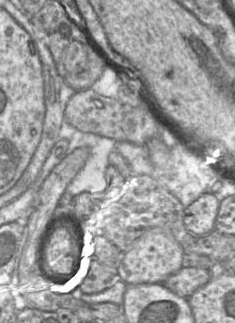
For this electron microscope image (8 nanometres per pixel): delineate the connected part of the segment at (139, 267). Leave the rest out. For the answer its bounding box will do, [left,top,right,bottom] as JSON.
[118,228,183,284]

